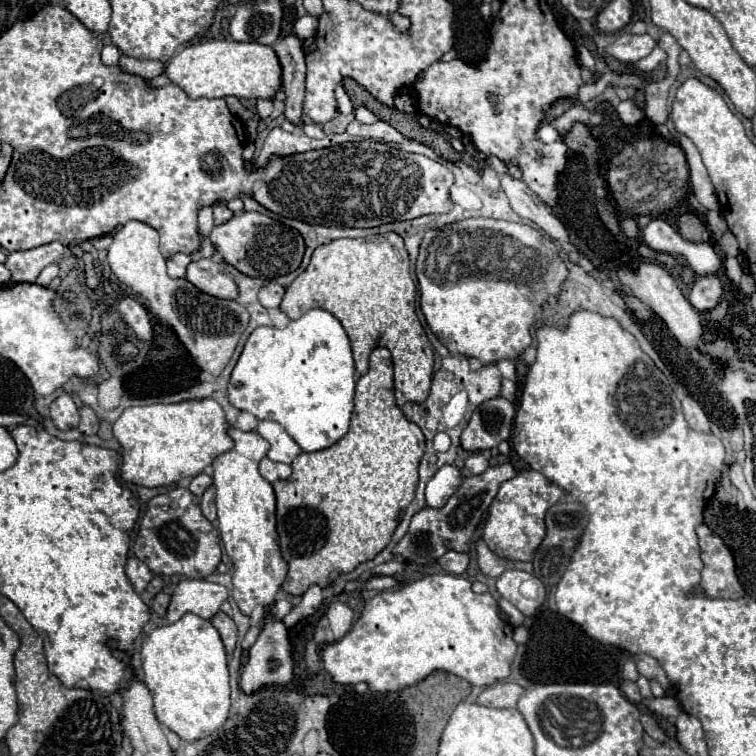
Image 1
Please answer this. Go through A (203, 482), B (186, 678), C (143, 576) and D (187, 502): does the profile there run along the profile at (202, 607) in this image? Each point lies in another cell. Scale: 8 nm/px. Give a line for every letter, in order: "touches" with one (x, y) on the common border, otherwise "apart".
A: apart
B: touches (184, 614)
C: apart
D: touches (194, 578)

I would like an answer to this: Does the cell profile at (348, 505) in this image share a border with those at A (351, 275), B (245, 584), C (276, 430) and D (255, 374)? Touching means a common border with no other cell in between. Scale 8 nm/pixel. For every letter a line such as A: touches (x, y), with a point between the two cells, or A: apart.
A: touches (392, 366)
B: touches (277, 538)
C: touches (295, 456)
D: touches (348, 427)

